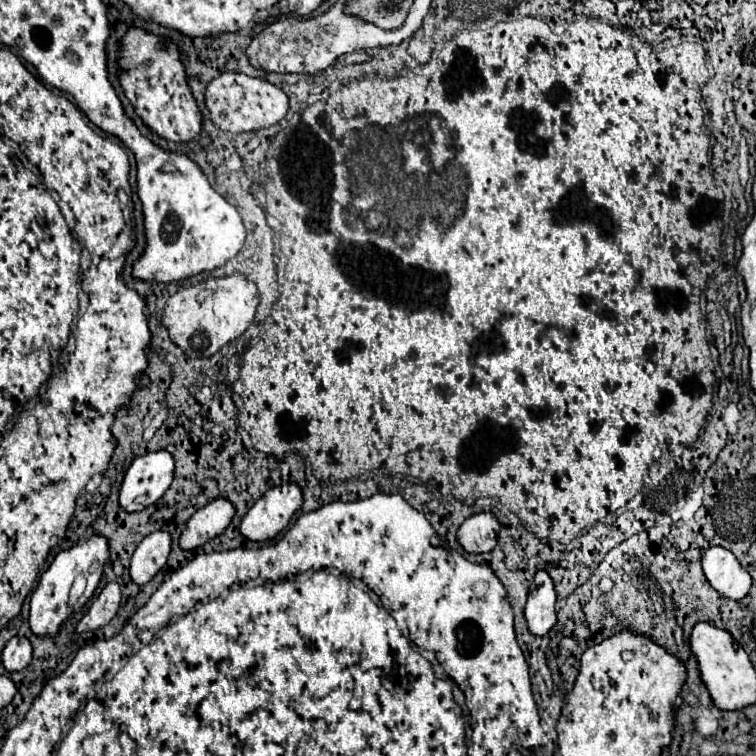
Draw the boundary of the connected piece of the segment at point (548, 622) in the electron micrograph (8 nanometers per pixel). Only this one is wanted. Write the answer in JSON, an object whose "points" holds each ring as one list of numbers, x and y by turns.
{"points":[[537,571,531,587,529,597,525,605,525,617,529,631,533,635,547,635,551,627,557,623,557,611,555,611,557,595,553,587,553,579,547,575,547,571]]}

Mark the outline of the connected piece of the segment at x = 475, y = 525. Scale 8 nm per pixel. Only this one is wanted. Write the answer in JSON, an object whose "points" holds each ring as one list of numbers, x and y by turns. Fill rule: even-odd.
{"points":[[477,513,465,519,457,531,457,539,467,553,489,553,497,545,499,521,493,513]]}

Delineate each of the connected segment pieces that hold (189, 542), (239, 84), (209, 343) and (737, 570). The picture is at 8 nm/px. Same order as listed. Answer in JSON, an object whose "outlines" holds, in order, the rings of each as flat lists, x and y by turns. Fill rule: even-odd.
{"outlines":[[[223,497,213,499,211,503,207,503,205,507,201,507,187,523,187,529,183,531,179,545,185,551,197,549,203,543,207,543,209,539,221,535,227,525,231,523,235,515,235,505]],[[221,73,217,79,213,79,207,85,205,105,215,127,229,133,251,133,267,129,279,123,289,111,289,99,279,87,271,85,265,79,247,77,243,73]],[[243,273,225,277,211,277,197,285,183,285,167,299,163,311,163,325,171,339,187,357,211,357,223,345,237,339,255,319,259,305,257,285,247,281]],[[709,547,701,557,703,573,709,585,727,599,743,599,751,589,751,575,741,567,735,555,723,547]]]}

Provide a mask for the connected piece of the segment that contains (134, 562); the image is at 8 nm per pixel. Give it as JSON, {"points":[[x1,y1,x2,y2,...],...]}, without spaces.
{"points":[[155,531,147,535,135,549,131,559,131,579,137,585,149,583,159,569,167,563,171,551,171,535,167,531]]}

